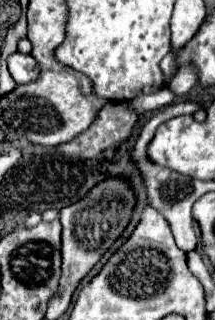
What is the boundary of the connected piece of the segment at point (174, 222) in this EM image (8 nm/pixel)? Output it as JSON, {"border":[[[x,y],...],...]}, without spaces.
{"border":[[[179,99],[179,101],[173,102],[164,109],[161,109],[159,113],[156,113],[153,119],[150,119],[143,125],[143,129],[140,129],[139,137],[137,137],[135,147],[133,147],[133,153],[131,153],[133,163],[137,165],[137,169],[141,171],[143,179],[145,179],[147,205],[151,205],[153,209],[157,209],[157,211],[167,219],[169,227],[171,227],[171,233],[173,233],[175,243],[179,245],[179,249],[185,249],[185,245],[197,245],[197,235],[195,235],[195,231],[193,231],[193,219],[191,219],[191,213],[189,213],[189,209],[191,209],[189,205],[193,203],[195,197],[191,197],[191,187],[189,187],[189,179],[187,179],[187,177],[183,177],[183,175],[179,175],[179,173],[175,173],[175,171],[171,171],[171,169],[163,169],[163,167],[155,165],[155,163],[151,165],[151,161],[149,161],[149,157],[147,157],[147,145],[149,145],[149,141],[153,139],[153,135],[155,135],[157,127],[159,127],[161,123],[165,123],[165,121],[171,119],[171,117],[192,115],[193,111],[197,111],[197,109],[199,109],[199,105],[195,105],[195,103],[191,103],[191,101],[185,101],[185,99]]]}

